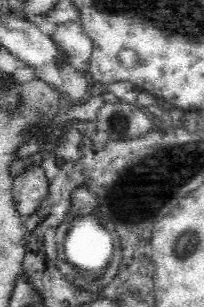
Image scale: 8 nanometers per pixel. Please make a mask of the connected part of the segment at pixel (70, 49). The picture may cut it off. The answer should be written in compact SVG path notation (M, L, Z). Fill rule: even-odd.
M81 22L62 23L58 25L51 35L58 47L70 59L70 65L80 73L89 71L90 57L92 55L92 38L84 30Z

